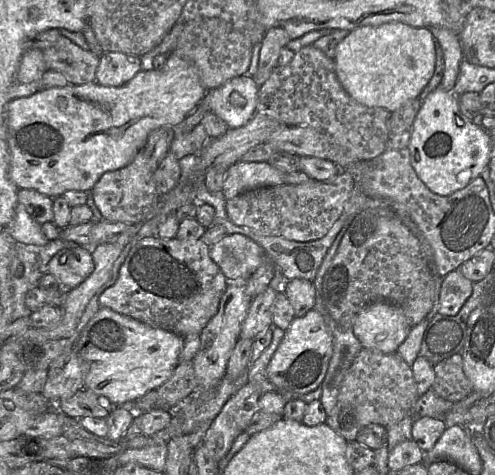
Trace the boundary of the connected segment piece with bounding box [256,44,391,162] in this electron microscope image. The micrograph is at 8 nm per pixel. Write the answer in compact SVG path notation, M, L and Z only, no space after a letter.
M312 45L301 48L285 66L276 66L259 88L257 111L288 127L309 126L326 133L350 157L350 162L368 161L381 155L387 144L391 112L368 107L354 100L341 85L335 61Z

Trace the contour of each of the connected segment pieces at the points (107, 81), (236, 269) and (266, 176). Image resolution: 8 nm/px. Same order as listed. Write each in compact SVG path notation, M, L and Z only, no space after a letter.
M104 52L96 70L95 82L107 87L120 87L139 71L139 56L122 52Z
M226 234L210 247L210 256L229 281L247 280L269 258L254 240Z
M239 160L226 170L221 192L229 200L250 189L283 185L284 182L285 173L268 162Z

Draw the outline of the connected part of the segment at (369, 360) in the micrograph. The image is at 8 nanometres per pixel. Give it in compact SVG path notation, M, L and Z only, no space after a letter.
M363 347L340 384L337 403L326 424L347 441L353 441L365 426L386 426L411 416L418 398L412 369L397 352L385 354Z

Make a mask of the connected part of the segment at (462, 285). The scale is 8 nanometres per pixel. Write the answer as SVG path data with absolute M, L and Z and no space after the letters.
M458 269L449 272L442 281L438 313L456 315L471 296L473 284Z

